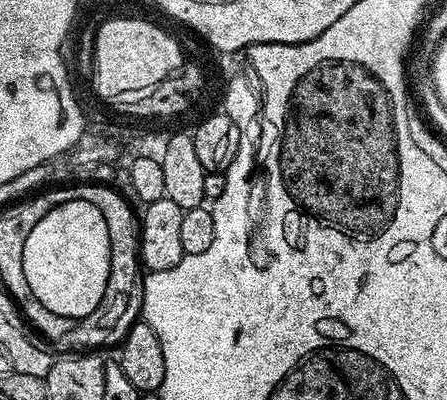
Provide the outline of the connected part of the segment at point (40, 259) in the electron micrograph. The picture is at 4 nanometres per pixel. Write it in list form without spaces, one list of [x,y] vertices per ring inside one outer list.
[[[73,197],[67,199],[67,203],[59,202],[52,210],[42,213],[42,223],[34,227],[30,243],[25,243],[24,246],[26,268],[23,271],[32,293],[44,308],[77,321],[82,319],[82,311],[91,315],[104,297],[110,272],[110,238],[108,225],[104,225],[104,216],[101,215],[100,209],[96,209],[96,205]]]

